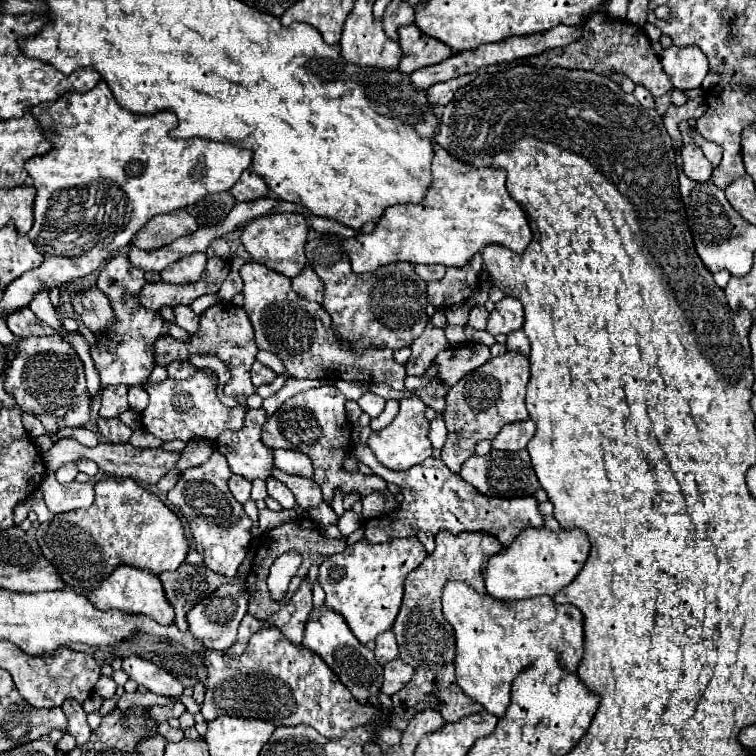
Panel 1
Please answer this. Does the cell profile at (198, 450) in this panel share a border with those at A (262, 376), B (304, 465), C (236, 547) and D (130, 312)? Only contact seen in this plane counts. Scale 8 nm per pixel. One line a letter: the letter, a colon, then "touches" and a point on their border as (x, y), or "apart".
A: apart
B: apart
C: touches (200, 464)
D: apart

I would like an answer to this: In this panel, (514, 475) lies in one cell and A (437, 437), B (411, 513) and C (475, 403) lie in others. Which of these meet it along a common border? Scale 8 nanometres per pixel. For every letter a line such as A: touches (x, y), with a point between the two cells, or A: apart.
A: apart
B: touches (490, 495)
C: touches (465, 461)

